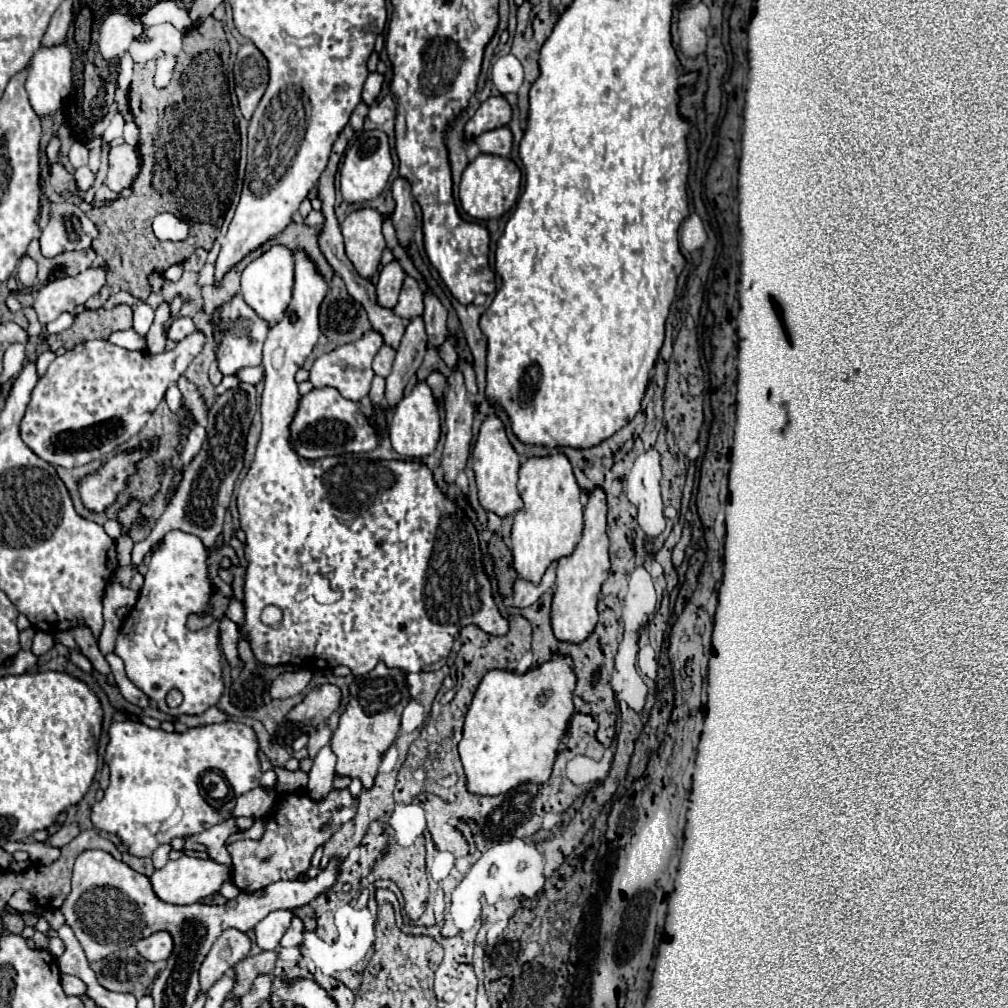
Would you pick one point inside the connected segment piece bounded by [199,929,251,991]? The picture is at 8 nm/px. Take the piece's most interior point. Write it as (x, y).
(231, 946)

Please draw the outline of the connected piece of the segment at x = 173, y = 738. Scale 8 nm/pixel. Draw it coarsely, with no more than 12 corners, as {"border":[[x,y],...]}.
{"border":[[243,723],[109,729],[111,783],[93,825],[129,853],[221,823],[201,795],[219,771],[259,785]]}

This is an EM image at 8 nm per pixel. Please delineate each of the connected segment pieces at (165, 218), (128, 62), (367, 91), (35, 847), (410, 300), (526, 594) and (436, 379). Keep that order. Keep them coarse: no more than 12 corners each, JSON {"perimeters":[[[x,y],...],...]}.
{"perimeters":[[[161,213],[153,221],[160,240],[187,239],[189,227],[173,213]],[[126,51],[119,61],[116,81],[119,88],[129,90],[134,61]],[[371,73],[363,87],[363,101],[373,105],[381,85],[383,75]],[[45,842],[5,843],[7,853],[24,850],[32,863],[49,865],[60,857],[60,848]],[[405,277],[395,315],[413,319],[423,313],[423,291]],[[557,561],[547,567],[543,581],[517,579],[513,585],[513,605],[527,607],[547,589],[555,587]],[[439,373],[427,377],[437,401],[447,391],[447,381]]]}

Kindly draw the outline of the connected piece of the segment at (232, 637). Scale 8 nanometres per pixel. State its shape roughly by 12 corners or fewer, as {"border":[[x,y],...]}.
{"border":[[227,617],[221,619],[221,649],[225,659],[243,665],[237,655],[239,629]]}

